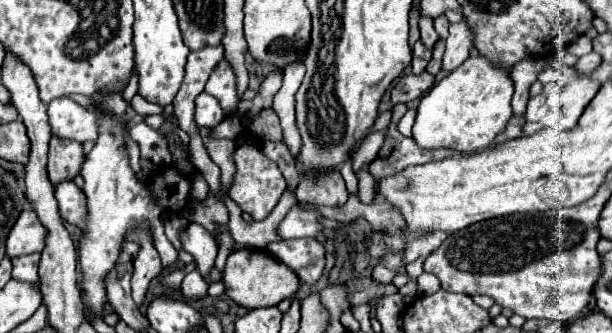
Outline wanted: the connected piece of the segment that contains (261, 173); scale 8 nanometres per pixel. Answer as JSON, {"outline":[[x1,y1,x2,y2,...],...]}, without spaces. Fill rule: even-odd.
{"outline":[[238,141,238,147,234,151,234,161,236,161,236,175,230,187,230,199,238,203,242,213,252,215,252,219,256,221,268,217,268,213,276,207,278,199,286,189,286,181,282,173,272,161,266,161,266,157,262,157,258,141,252,141,252,143]]}

